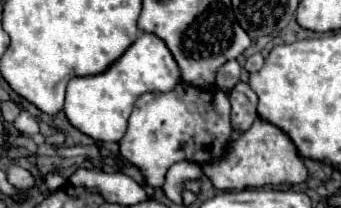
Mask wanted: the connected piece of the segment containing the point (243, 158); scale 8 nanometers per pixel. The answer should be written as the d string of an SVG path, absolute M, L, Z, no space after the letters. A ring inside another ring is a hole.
M260 118L230 144L222 160L202 164L202 170L212 180L212 184L220 190L244 190L250 186L268 186L268 184L282 184L282 182L300 184L308 178L308 172L292 140L280 128Z

